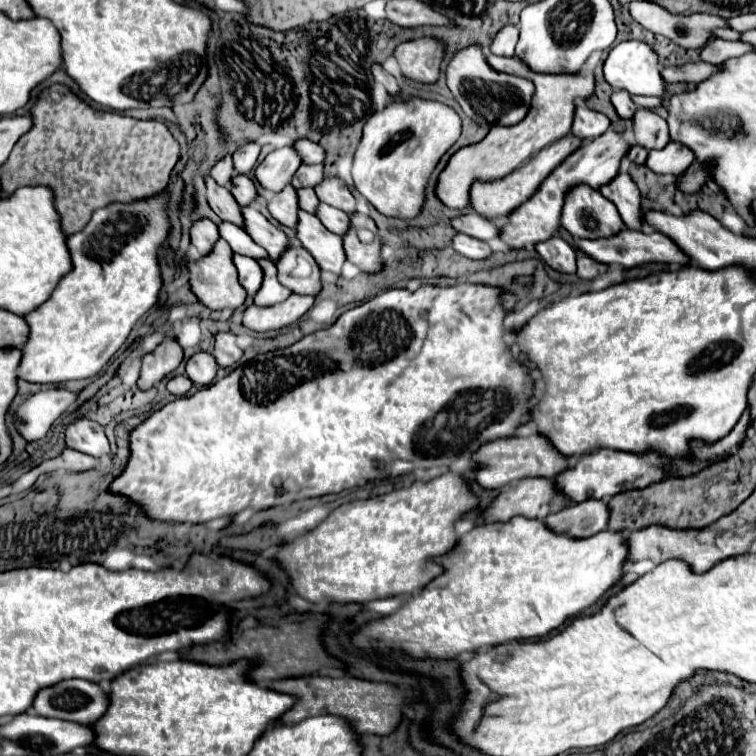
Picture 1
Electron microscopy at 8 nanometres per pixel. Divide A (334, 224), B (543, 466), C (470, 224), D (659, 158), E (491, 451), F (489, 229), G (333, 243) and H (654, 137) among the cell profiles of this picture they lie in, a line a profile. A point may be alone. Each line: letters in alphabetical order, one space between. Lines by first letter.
A
B E
C F
D
G
H

